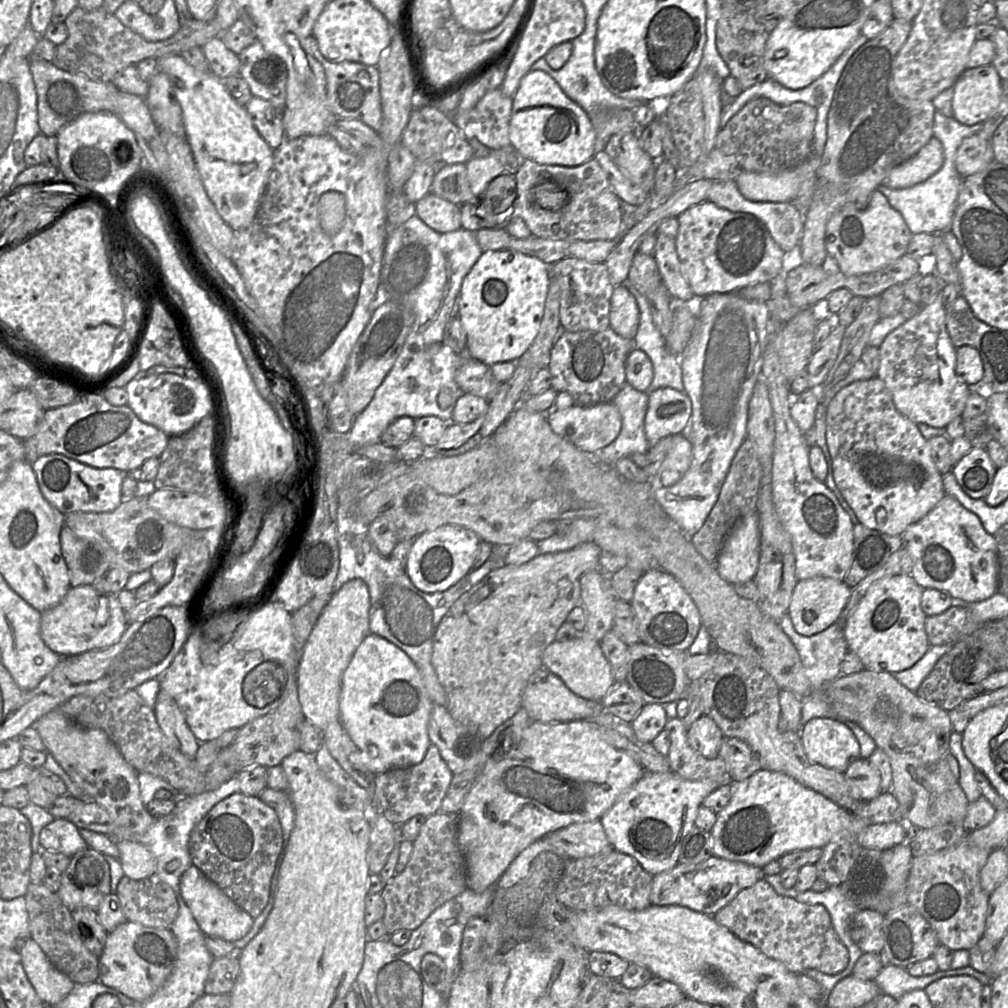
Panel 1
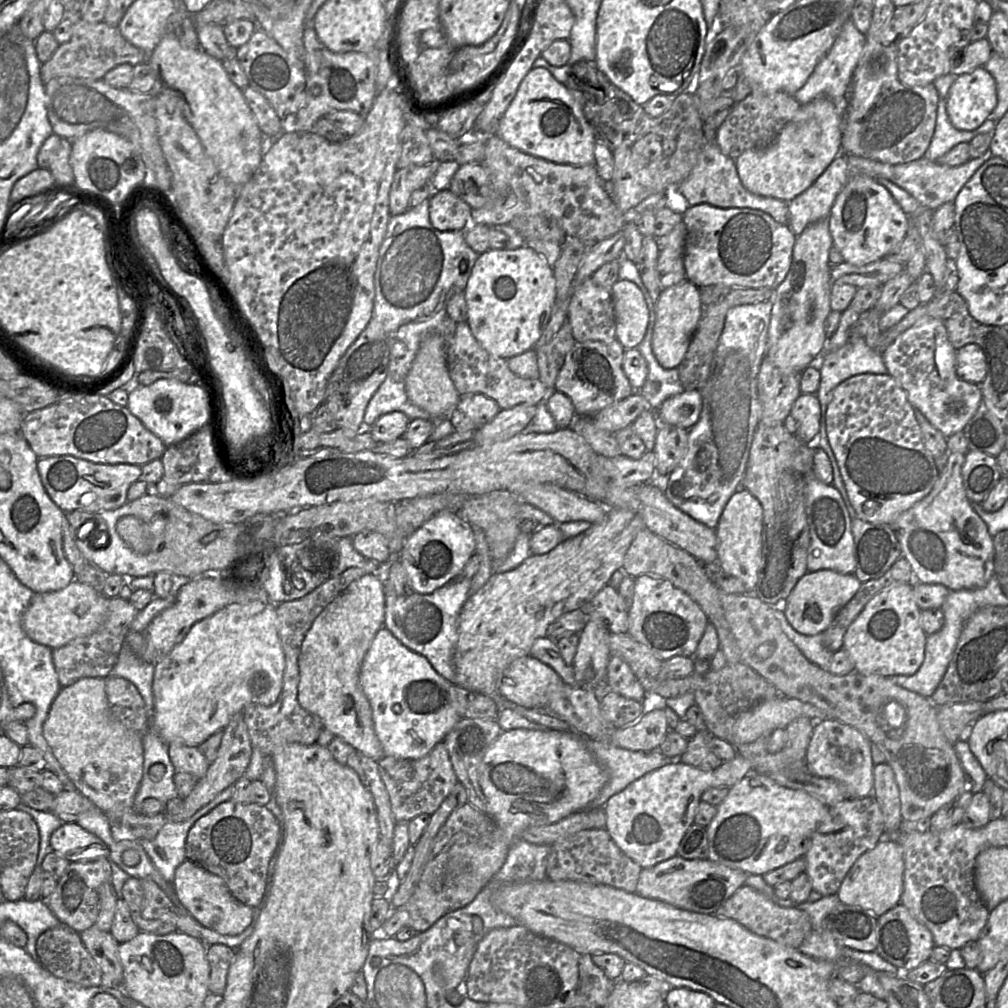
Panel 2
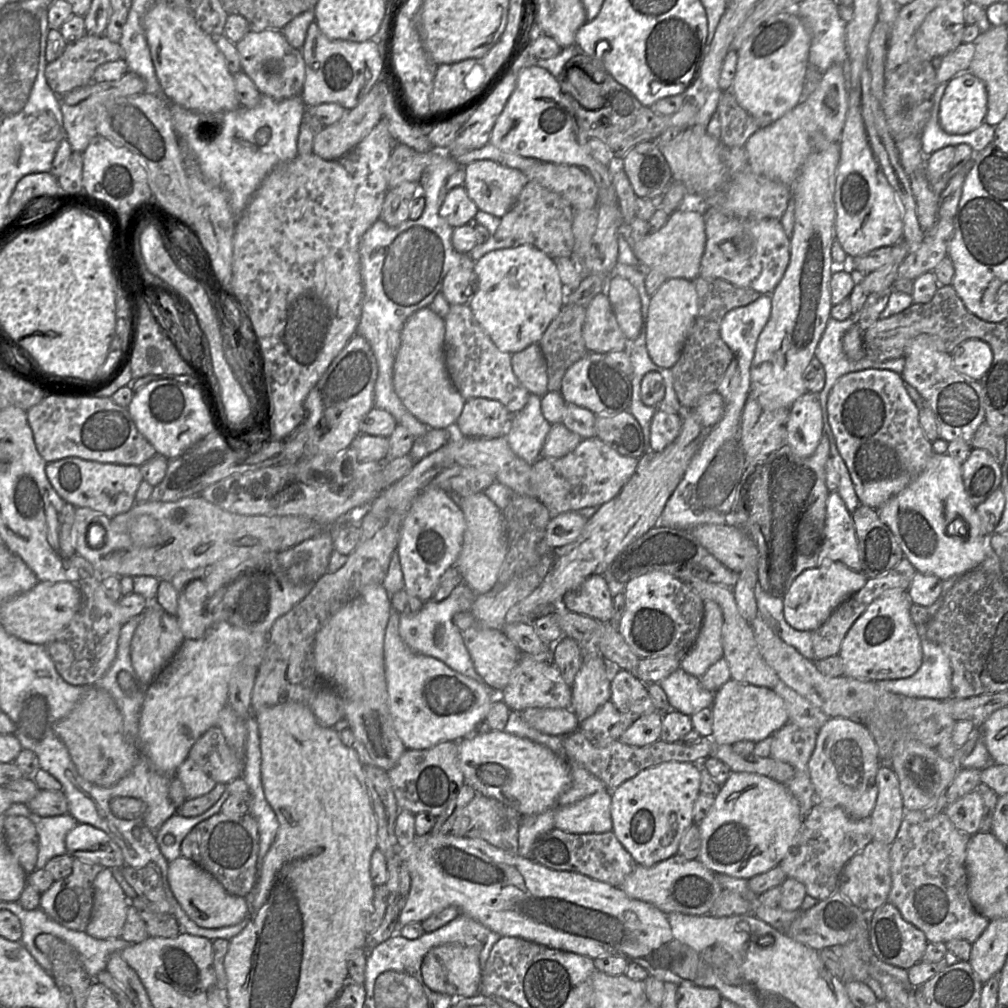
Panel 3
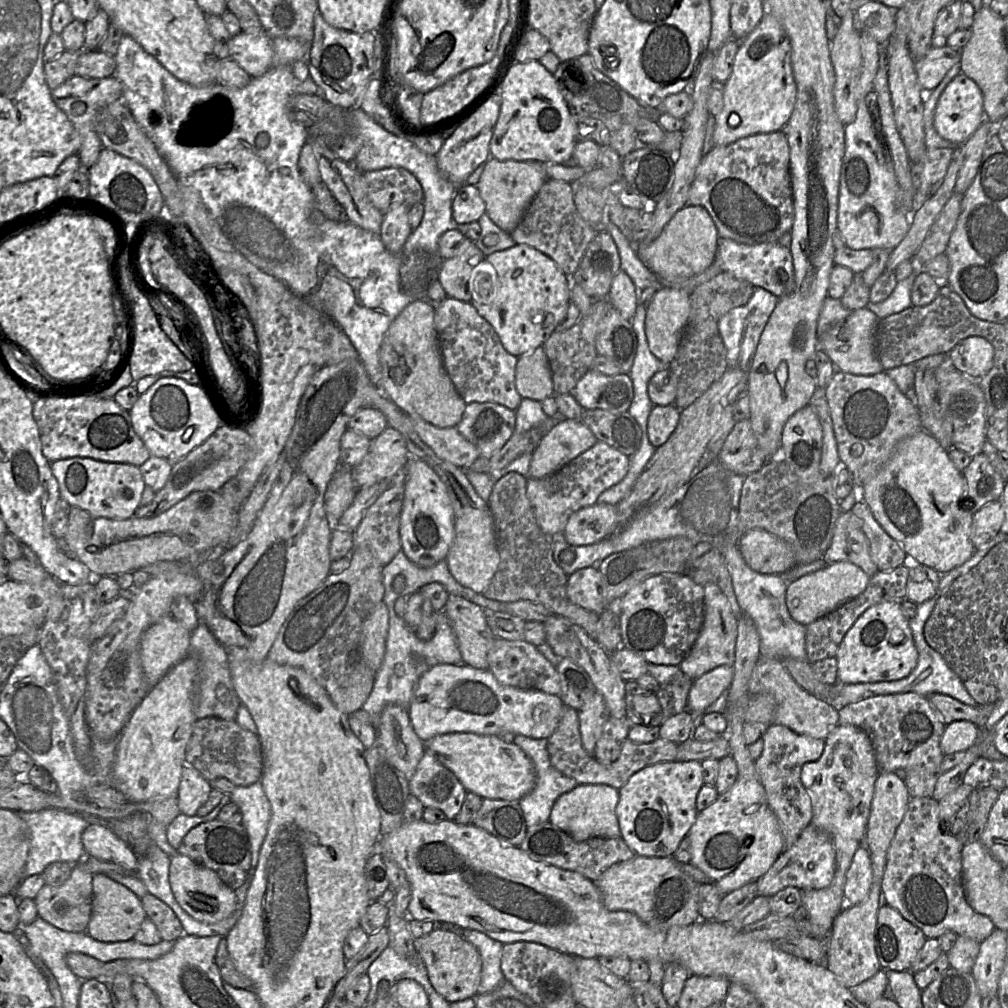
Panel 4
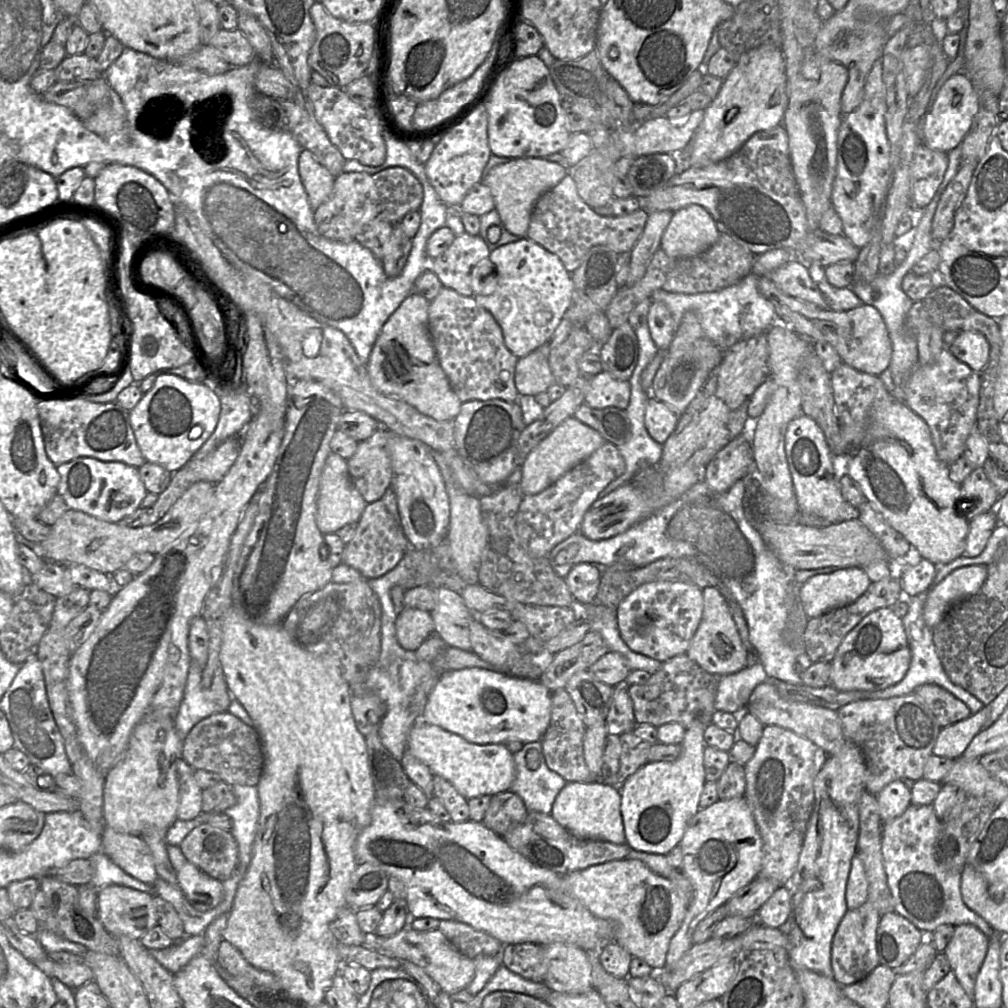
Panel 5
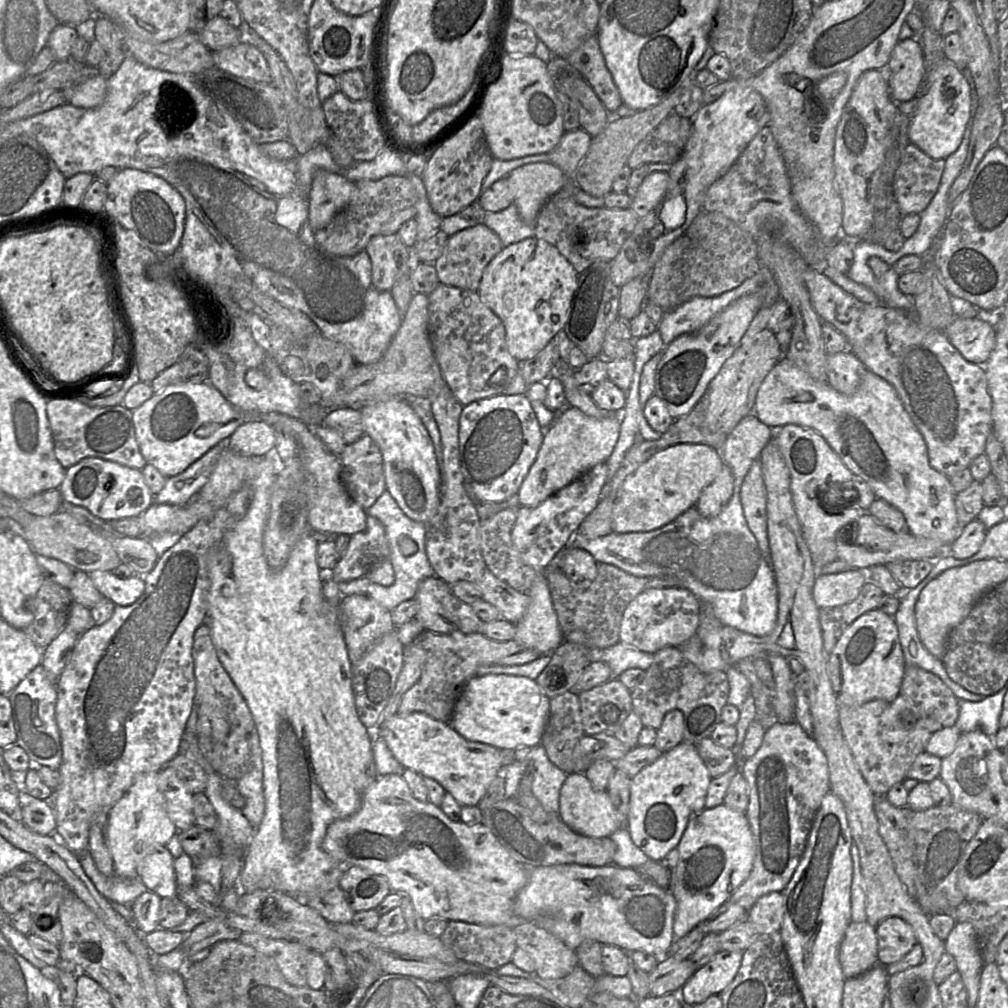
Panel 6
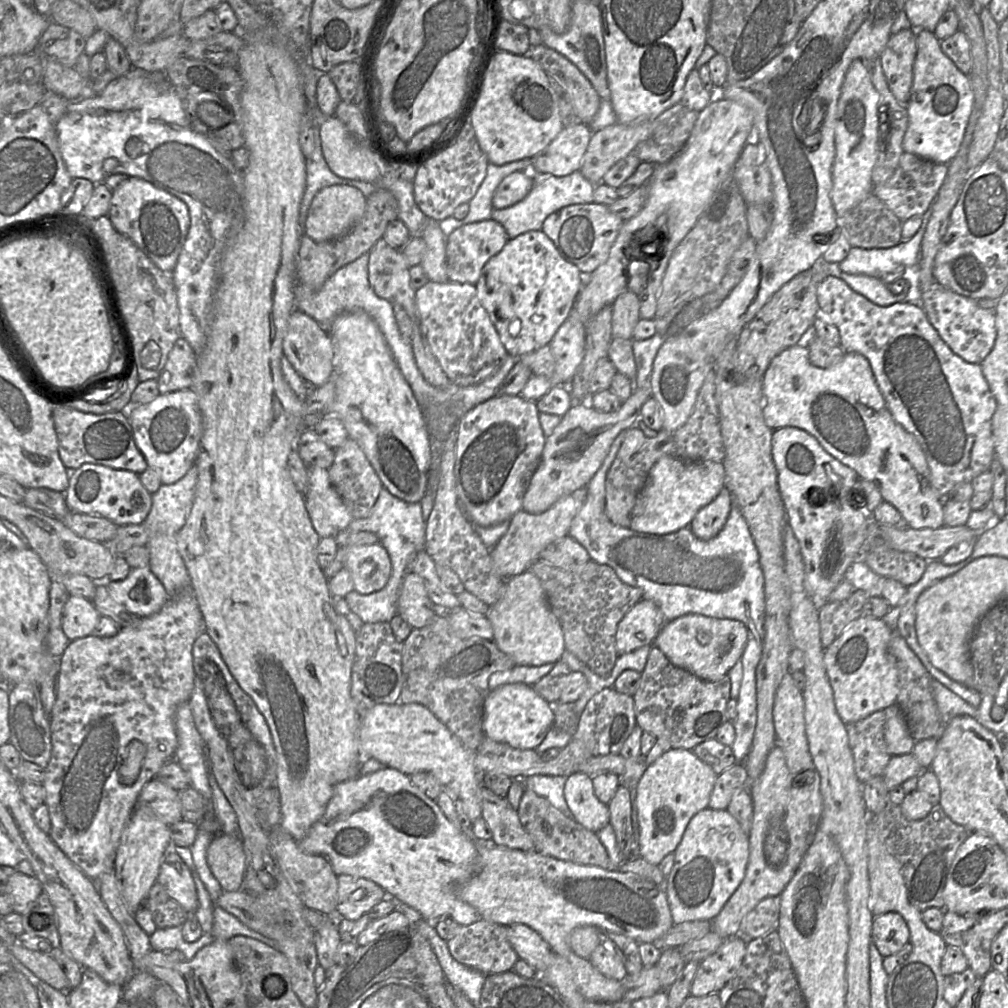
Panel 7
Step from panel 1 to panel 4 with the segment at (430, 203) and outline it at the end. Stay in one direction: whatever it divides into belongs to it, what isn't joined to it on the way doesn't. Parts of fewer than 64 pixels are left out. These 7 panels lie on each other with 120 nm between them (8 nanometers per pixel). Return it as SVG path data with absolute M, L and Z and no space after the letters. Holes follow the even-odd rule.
M464 184L457 188L452 200L452 217L456 224L478 221L485 214L485 202L476 185Z

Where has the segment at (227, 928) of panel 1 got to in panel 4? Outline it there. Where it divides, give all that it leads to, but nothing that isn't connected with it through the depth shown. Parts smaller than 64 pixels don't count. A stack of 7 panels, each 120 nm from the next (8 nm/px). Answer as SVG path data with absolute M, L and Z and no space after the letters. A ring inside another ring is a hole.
M177 854L171 858L169 880L173 895L181 908L197 921L215 924L231 916L237 905L234 890L212 870L188 856Z

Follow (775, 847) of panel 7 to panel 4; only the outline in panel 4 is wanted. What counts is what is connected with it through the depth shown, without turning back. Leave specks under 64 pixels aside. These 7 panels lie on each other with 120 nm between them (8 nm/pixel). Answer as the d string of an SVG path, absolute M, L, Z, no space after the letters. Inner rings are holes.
M771 724L762 733L764 743L755 767L765 789L768 804L777 817L784 841L784 850L789 849L812 820L812 803L802 784L801 770L805 763L817 761L825 747L822 739L798 734L780 724Z

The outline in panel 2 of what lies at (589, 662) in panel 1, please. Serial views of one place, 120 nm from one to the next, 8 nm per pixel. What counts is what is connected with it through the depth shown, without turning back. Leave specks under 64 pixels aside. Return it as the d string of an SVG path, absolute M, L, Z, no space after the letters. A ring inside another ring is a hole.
M547 636L535 639L530 655L551 667L566 684L578 686L572 665L565 663L553 639Z

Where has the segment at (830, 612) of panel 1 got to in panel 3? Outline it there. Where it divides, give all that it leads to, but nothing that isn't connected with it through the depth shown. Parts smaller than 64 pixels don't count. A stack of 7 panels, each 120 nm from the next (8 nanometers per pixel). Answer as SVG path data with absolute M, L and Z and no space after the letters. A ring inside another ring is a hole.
M830 562L804 570L795 578L783 597L784 617L794 629L814 631L841 603L862 589L867 580L863 573L850 569L842 562Z

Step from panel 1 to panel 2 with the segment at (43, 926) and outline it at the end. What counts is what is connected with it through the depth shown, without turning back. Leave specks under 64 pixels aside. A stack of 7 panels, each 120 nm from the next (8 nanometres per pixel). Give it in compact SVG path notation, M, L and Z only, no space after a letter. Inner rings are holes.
M61 924L43 932L37 939L36 951L39 956L38 962L60 979L82 987L95 987L103 984L102 972L84 947L79 933L67 925Z

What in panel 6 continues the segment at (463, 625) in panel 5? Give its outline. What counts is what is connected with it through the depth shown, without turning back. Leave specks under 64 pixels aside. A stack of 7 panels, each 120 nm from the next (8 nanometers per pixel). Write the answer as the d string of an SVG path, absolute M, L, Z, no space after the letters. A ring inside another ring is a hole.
M435 575L420 582L413 598L419 605L415 618L426 631L449 634L455 629L454 624L447 618L442 605L442 598L450 592L450 585Z

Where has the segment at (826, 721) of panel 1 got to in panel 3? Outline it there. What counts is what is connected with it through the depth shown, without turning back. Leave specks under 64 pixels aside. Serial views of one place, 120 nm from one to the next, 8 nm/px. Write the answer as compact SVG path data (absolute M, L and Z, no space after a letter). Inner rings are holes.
M829 718L817 732L815 749L808 762L816 801L827 807L840 807L854 819L869 817L875 807L878 795L876 777L879 766L877 744L865 725L848 718Z

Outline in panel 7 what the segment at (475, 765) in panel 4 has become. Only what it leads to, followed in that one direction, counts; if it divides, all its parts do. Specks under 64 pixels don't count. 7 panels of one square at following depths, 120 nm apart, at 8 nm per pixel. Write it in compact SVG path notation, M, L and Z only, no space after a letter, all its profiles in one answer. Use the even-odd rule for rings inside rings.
M392 703L392 704L377 704L370 708L364 714L361 714L361 724L359 731L359 747L361 758L369 757L375 758L379 762L381 762L384 766L395 768L406 775L411 775L412 773L416 773L419 771L426 771L432 773L440 784L443 787L444 791L448 791L452 796L456 797L456 799L460 800L463 803L465 813L469 817L470 821L473 822L477 818L481 817L481 806L479 803L479 792L478 786L482 785L482 777L485 772L479 772L475 767L475 757L476 750L471 750L465 747L449 730L448 728L425 706L419 703Z

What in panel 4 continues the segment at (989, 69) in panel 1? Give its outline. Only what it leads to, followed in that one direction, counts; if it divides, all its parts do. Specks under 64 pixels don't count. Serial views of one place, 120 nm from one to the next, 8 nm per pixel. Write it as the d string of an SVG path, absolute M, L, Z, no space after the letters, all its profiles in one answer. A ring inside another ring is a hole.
M962 73L941 93L934 112L934 127L945 140L962 145L984 120L983 94L977 84Z

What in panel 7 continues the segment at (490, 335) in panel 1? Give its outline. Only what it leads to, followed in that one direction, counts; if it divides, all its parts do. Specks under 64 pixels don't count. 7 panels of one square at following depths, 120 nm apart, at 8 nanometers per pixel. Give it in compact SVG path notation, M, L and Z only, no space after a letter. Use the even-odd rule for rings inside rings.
M533 230L509 239L503 249L484 265L475 287L506 351L511 356L520 357L549 345L568 317L584 279L585 276L577 266L560 255L553 241L542 230Z

